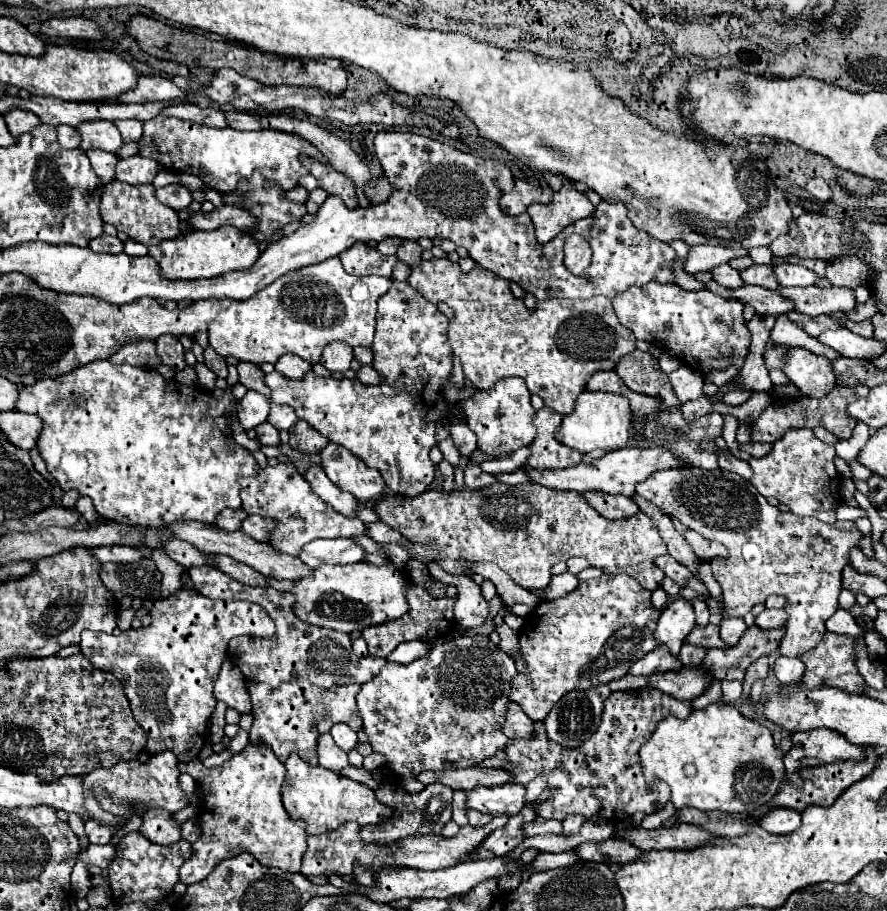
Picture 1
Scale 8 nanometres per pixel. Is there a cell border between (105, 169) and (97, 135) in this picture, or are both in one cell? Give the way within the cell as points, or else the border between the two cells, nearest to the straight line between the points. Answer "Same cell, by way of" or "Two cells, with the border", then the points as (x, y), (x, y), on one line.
Two cells, with the border (85, 151), (98, 149), (117, 154)

